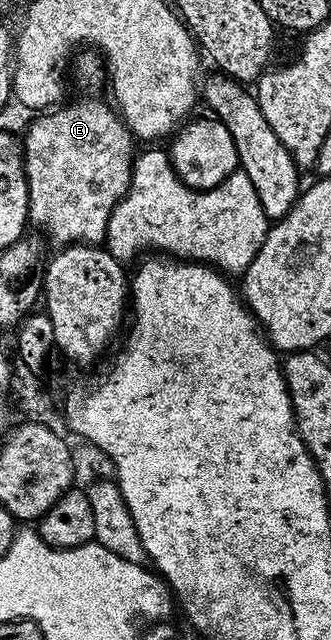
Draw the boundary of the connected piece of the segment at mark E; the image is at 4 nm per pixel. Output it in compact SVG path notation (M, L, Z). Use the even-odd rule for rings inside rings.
M81 98L78 102L68 102L48 112L38 113L34 117L37 119L23 133L29 222L37 225L34 227L52 245L54 242L57 248L70 244L104 243L111 212L131 184L135 157L134 136L106 99L106 103L101 98Z

